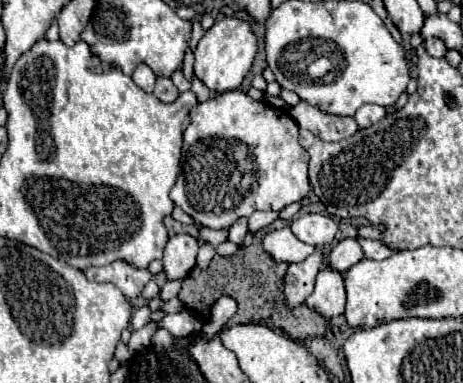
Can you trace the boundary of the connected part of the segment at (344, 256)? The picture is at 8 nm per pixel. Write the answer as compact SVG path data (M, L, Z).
M347 238L347 240L341 240L335 248L331 248L329 266L333 270L345 272L363 258L365 258L365 254L363 254L363 248L359 246L359 242L355 238Z

